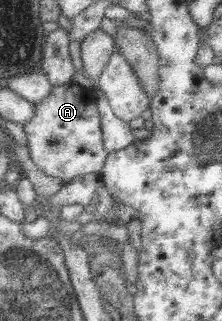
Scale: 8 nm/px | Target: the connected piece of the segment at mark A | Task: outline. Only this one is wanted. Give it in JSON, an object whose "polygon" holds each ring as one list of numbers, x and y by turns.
{"polygon":[[64,83,52,89,50,97,35,103,35,115,25,124,28,145,33,161,47,174,71,181,76,177,102,172,109,152,106,150,101,112,95,96,95,88,77,83]]}

